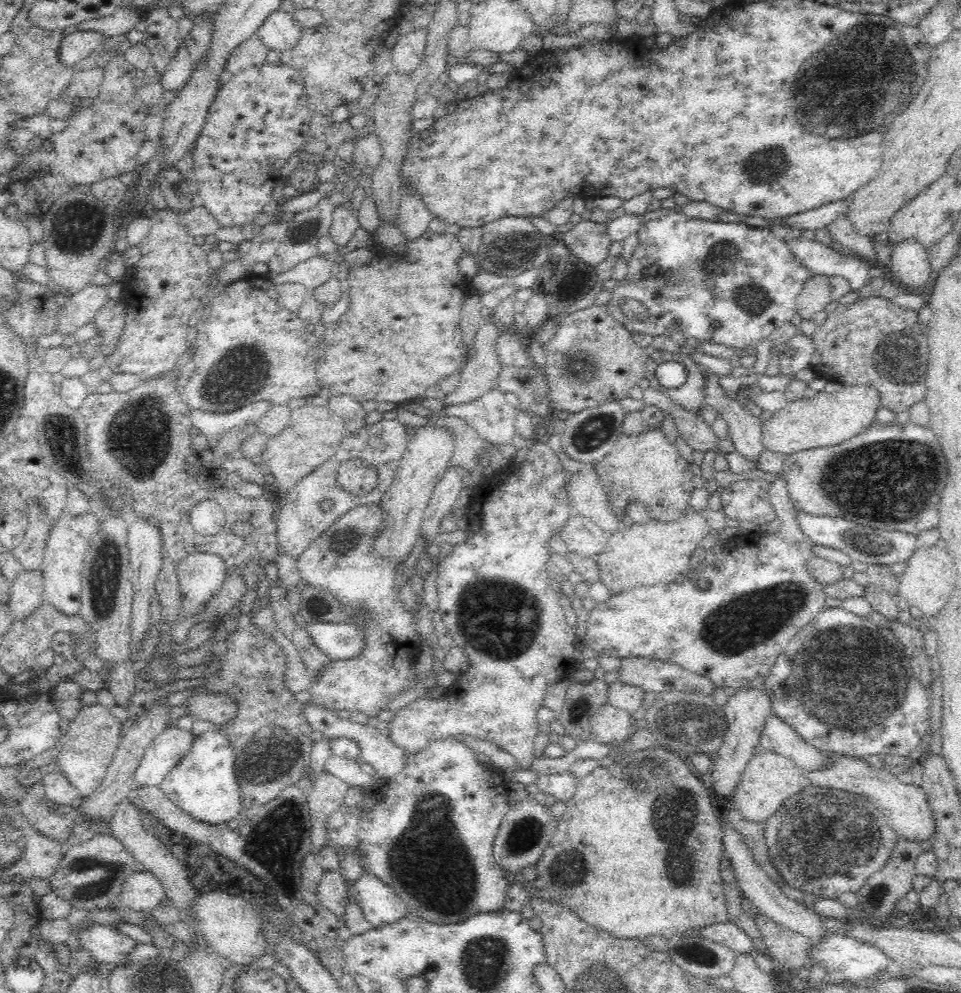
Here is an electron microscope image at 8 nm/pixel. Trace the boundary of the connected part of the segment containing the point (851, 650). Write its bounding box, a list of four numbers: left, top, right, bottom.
[763,607,931,759]

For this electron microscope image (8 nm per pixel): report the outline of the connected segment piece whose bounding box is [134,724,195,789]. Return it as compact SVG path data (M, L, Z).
M176 724L166 728L146 749L134 772L134 789L159 786L166 774L191 749L194 741L195 736L187 729L177 728Z

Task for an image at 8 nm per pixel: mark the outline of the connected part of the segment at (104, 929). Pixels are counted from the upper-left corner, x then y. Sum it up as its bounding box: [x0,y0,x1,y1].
[78,925,138,967]

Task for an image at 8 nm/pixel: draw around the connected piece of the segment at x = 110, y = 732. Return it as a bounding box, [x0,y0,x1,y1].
[56,703,121,798]

